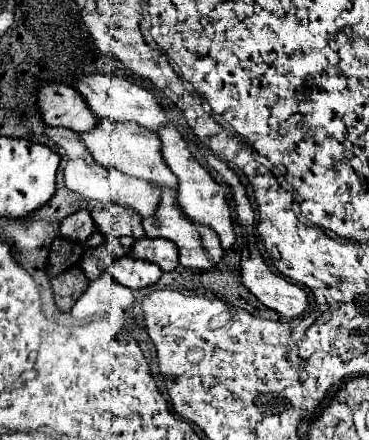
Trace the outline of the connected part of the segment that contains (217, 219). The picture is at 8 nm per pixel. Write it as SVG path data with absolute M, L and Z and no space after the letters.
M161 125L157 129L157 135L159 135L159 141L161 141L161 155L163 155L163 161L167 163L167 167L177 175L177 181L179 181L179 187L177 187L177 207L179 211L193 223L199 223L199 225L207 225L211 227L219 239L221 239L221 245L223 249L231 249L233 241L235 241L235 231L233 231L233 221L231 221L231 209L227 205L227 199L225 199L225 187L219 185L207 169L203 169L189 153L187 149L187 143L181 139L179 131L175 129L175 125Z

